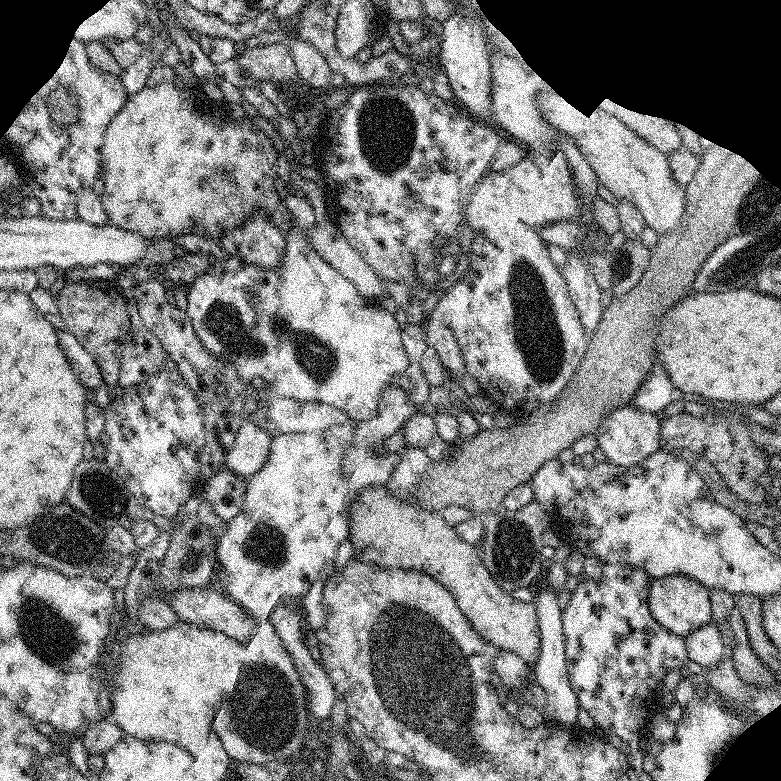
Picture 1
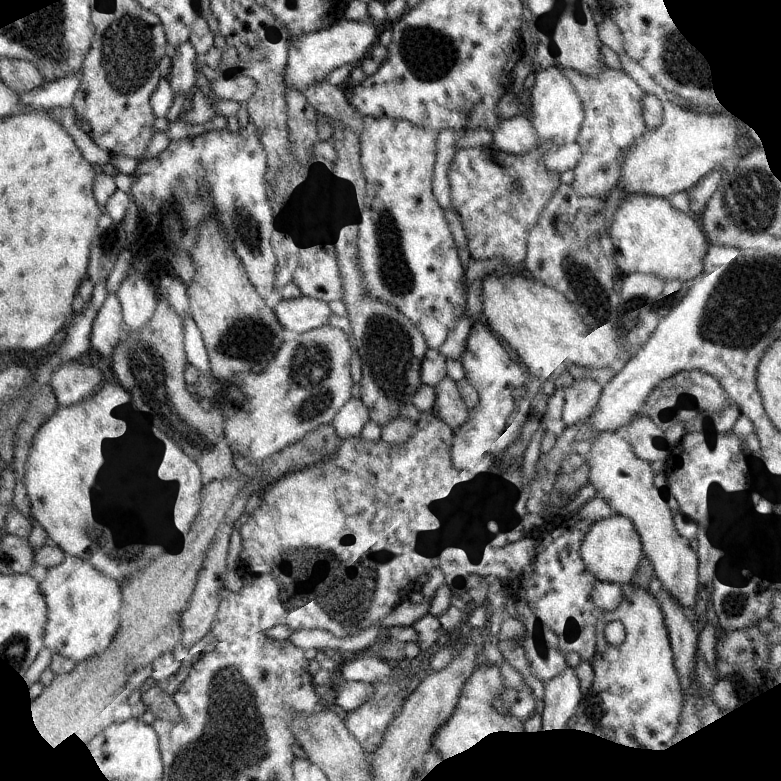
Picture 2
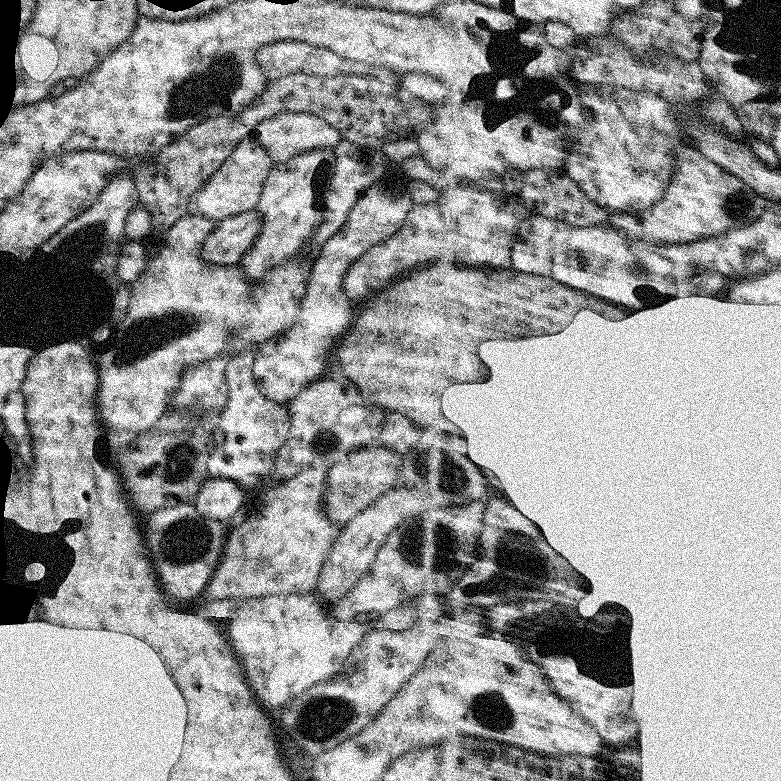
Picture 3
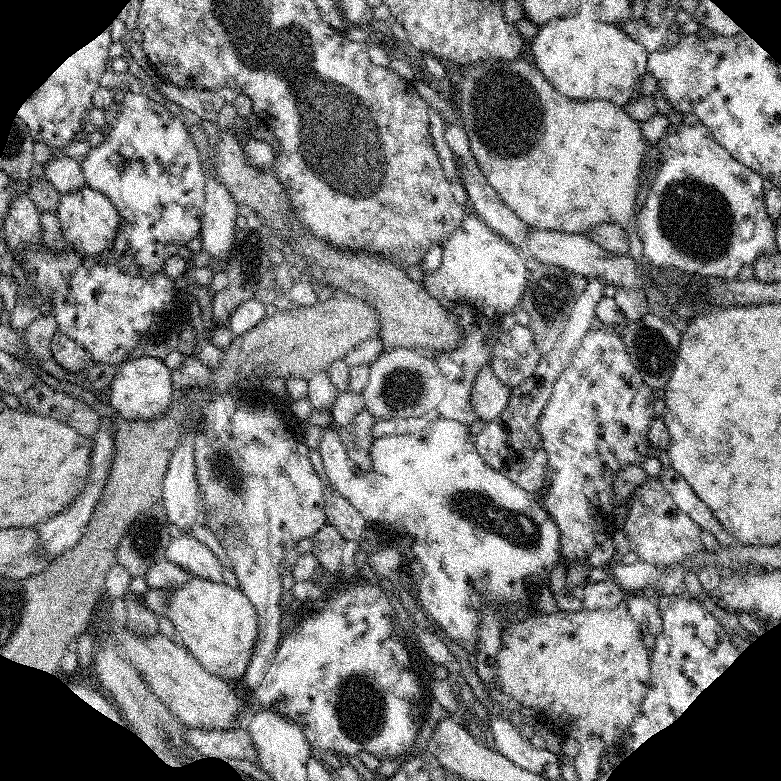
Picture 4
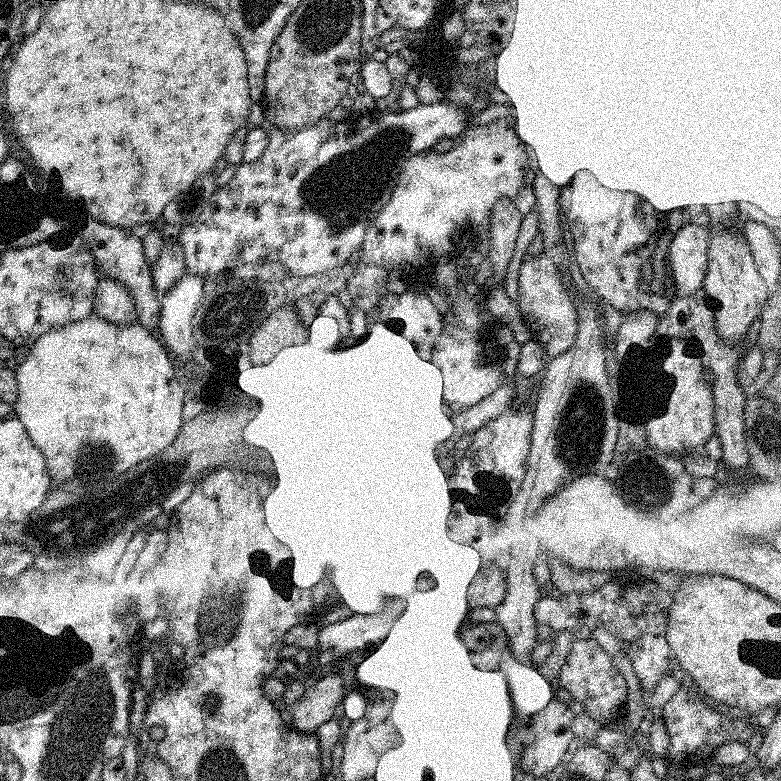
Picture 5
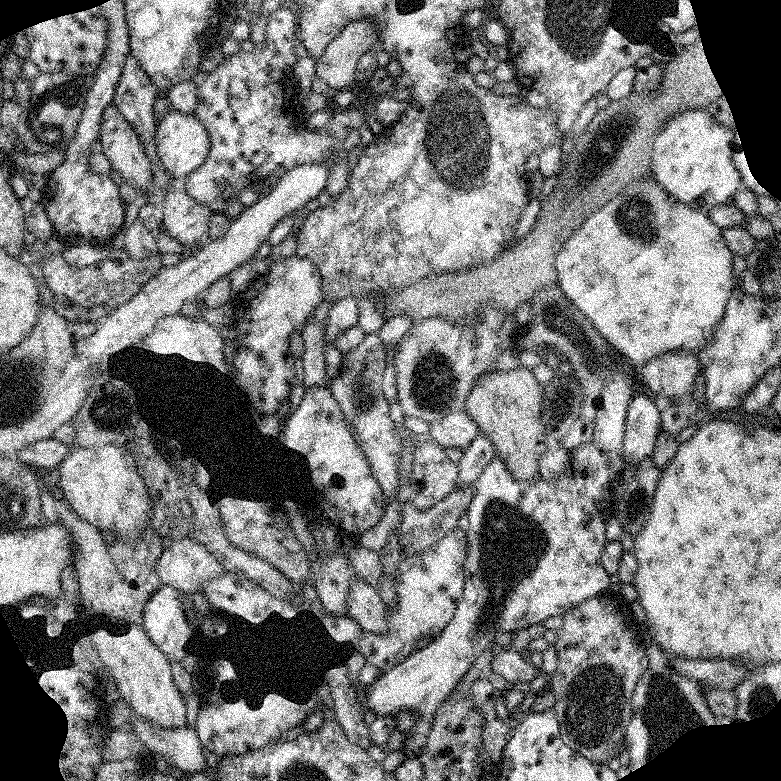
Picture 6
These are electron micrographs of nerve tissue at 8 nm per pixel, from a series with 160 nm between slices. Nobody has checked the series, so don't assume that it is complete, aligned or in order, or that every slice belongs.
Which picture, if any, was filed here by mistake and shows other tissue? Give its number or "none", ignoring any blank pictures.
3

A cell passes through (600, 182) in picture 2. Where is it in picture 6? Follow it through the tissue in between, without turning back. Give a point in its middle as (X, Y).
(117, 578)

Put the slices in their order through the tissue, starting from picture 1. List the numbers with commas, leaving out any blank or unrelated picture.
1, 4, 5, 6, 2

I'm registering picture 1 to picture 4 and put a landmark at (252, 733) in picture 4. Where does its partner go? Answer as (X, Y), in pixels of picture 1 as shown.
(499, 111)

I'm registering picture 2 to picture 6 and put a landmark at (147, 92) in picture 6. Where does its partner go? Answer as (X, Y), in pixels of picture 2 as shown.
(654, 604)

